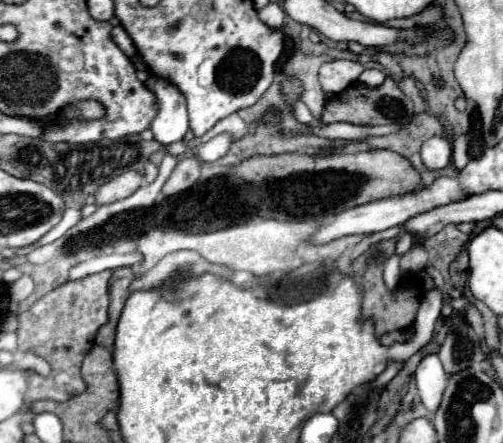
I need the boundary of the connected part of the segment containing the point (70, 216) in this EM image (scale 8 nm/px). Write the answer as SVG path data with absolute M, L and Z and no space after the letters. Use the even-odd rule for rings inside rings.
M67 208L65 212L63 212L63 218L61 218L61 222L53 228L53 230L49 230L43 238L39 238L39 242L35 242L35 244L31 244L31 246L41 246L41 244L49 244L49 242L53 242L53 240L57 240L57 238L61 238L71 226L75 226L77 222L81 220L81 216L79 216L79 210L75 210L75 208Z

